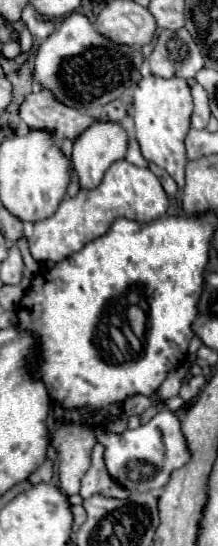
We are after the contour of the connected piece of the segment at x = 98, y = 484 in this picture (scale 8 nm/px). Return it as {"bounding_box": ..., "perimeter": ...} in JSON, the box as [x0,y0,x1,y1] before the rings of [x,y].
{"bounding_box":[81,443,129,499],"perimeter":[[[97,443],[93,447],[91,467],[81,481],[81,497],[87,499],[93,493],[111,495],[111,497],[129,497],[129,491],[107,475],[107,467],[105,467],[105,461],[103,461],[103,451],[105,451],[105,447],[101,443]]]}

